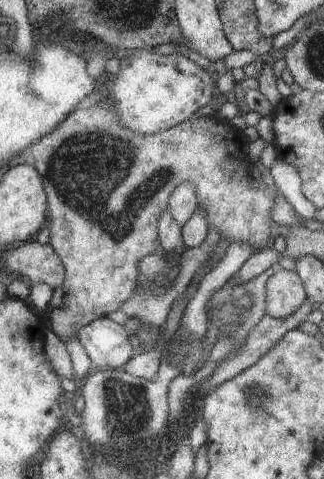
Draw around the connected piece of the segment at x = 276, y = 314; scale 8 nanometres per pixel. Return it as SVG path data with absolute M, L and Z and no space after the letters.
M279 268L267 280L266 310L272 318L283 319L295 314L307 298L301 278L289 268Z

